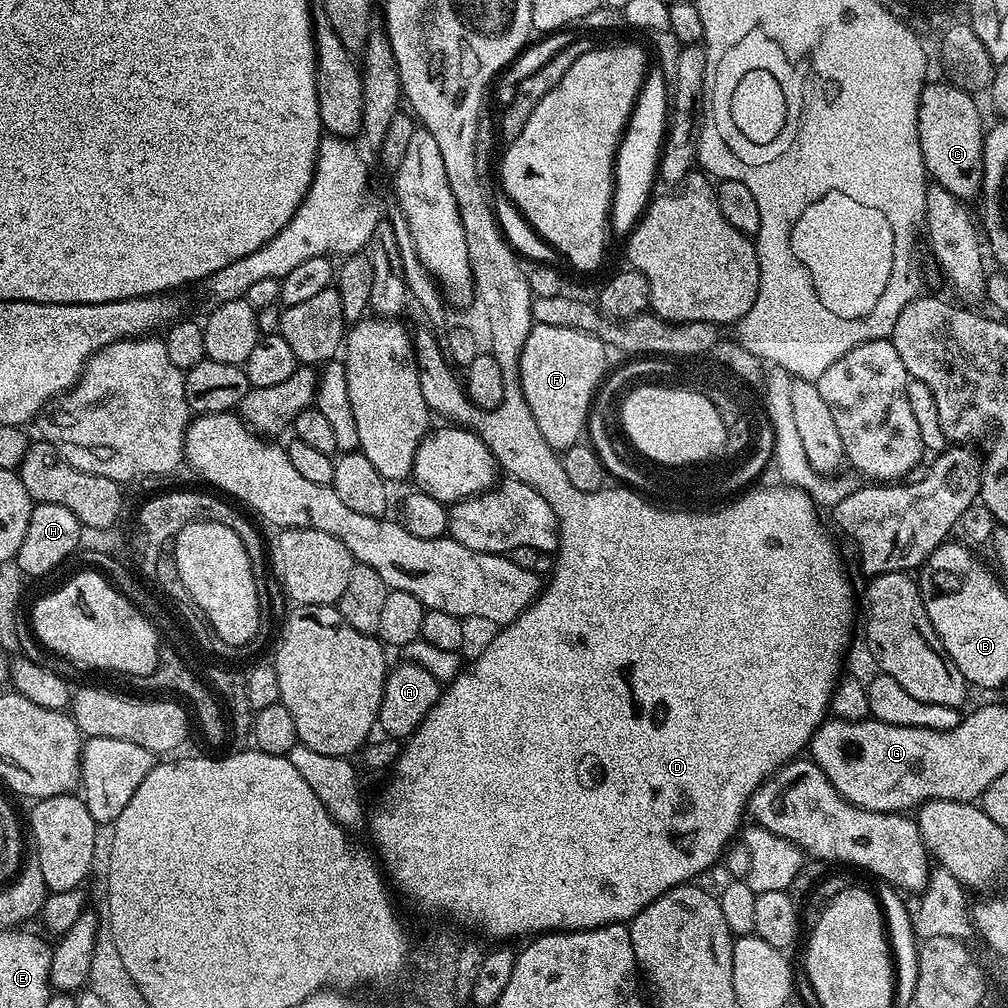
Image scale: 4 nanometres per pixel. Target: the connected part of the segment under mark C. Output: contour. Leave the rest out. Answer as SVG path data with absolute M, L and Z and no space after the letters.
M949 82L942 84L925 83L918 102L918 142L922 146L922 162L929 177L959 200L972 202L980 195L982 178L984 177L984 137L986 123L980 117L980 108L976 105L977 97L964 92Z

